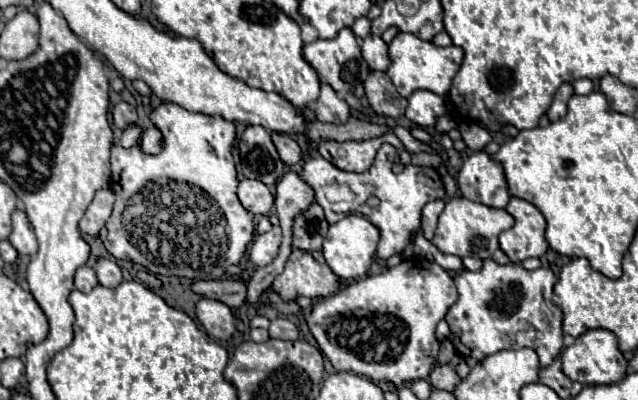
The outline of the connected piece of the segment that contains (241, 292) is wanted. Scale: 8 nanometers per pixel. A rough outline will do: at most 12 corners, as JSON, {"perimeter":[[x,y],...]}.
{"perimeter":[[245,277],[197,281],[193,291],[239,307],[247,295]]}

